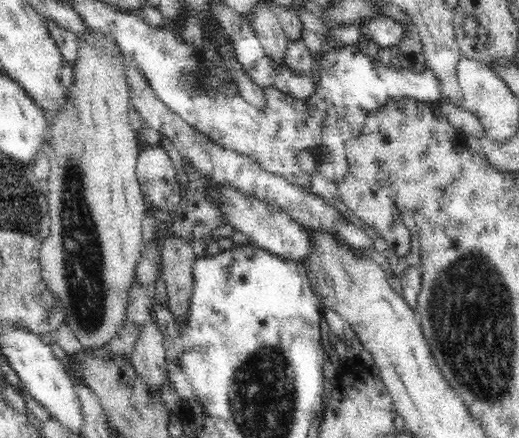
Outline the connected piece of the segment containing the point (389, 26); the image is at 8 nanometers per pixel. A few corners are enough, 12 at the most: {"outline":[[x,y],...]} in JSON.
{"outline":[[379,16],[359,25],[380,48],[398,46],[405,27]]}

